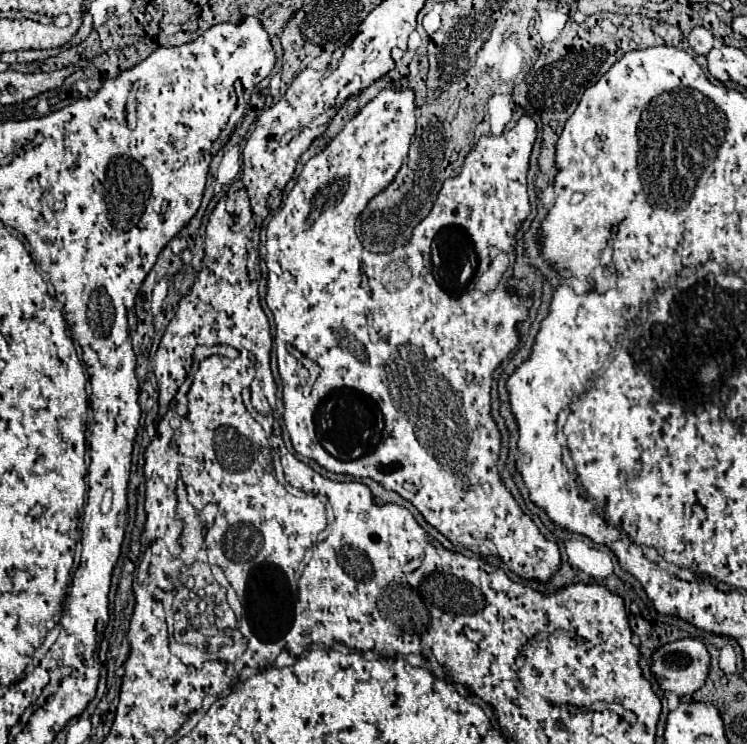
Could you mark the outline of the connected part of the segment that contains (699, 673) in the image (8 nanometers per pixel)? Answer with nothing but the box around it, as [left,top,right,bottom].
[652,639,710,697]

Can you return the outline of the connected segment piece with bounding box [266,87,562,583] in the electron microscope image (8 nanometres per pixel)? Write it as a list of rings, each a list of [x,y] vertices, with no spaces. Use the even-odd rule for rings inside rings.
[[[410,87],[402,89],[384,89],[374,97],[366,107],[358,111],[356,117],[352,117],[344,129],[328,143],[328,147],[312,157],[302,173],[296,179],[294,189],[288,193],[284,205],[280,211],[270,219],[266,227],[266,267],[268,267],[268,279],[266,279],[266,303],[274,315],[276,323],[276,355],[278,355],[278,369],[282,377],[282,401],[284,401],[284,425],[292,437],[292,447],[296,453],[314,459],[320,467],[332,473],[342,473],[342,475],[352,475],[352,477],[368,477],[378,481],[382,487],[396,491],[402,495],[406,501],[410,501],[422,517],[438,529],[454,547],[466,547],[478,555],[494,555],[500,557],[512,573],[516,573],[522,579],[534,579],[538,583],[548,583],[552,575],[560,569],[560,549],[556,541],[548,541],[540,529],[532,523],[532,519],[520,509],[512,493],[504,487],[500,473],[498,473],[498,457],[502,449],[502,437],[498,431],[498,425],[490,413],[490,391],[492,391],[492,379],[494,379],[494,369],[508,357],[512,349],[516,349],[520,341],[518,325],[528,319],[528,309],[532,307],[532,297],[520,297],[516,291],[506,287],[506,275],[486,275],[490,271],[490,265],[498,255],[512,255],[516,247],[516,231],[520,225],[526,221],[530,215],[530,199],[526,191],[526,173],[528,173],[528,161],[530,153],[536,141],[536,121],[528,115],[520,117],[518,123],[494,137],[494,135],[484,135],[480,137],[478,145],[468,151],[460,175],[446,179],[442,183],[442,189],[438,193],[438,199],[434,201],[434,207],[430,215],[418,223],[418,229],[414,229],[414,235],[410,237],[404,247],[396,247],[396,253],[372,253],[362,247],[360,239],[356,234],[355,227],[360,213],[365,209],[367,203],[382,192],[393,180],[408,155],[410,139],[416,131],[416,101],[414,101],[414,91]],[[290,349],[296,349],[300,355],[306,359],[312,359],[320,367],[318,379],[312,383],[310,391],[306,391],[308,385],[308,371],[306,367],[290,353]],[[460,397],[460,405],[450,411],[452,399]]]

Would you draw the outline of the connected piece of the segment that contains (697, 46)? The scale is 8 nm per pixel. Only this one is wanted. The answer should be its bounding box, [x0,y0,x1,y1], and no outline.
[688,27,714,55]

